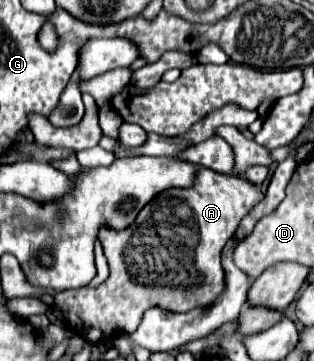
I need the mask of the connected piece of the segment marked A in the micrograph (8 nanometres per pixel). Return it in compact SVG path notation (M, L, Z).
M201 168L191 188L161 192L125 230L101 226L99 240L109 262L109 278L97 288L55 294L53 306L65 312L75 334L93 344L111 338L111 332L133 332L143 312L153 306L171 312L211 306L225 290L221 250L243 216L261 200L263 192L245 178Z

